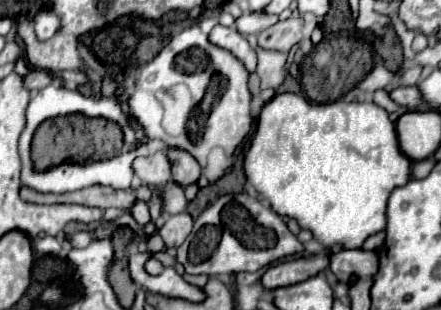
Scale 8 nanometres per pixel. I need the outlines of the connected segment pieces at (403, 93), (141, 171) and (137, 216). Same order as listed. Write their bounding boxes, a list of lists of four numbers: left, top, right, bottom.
[[391,87,423,109],[133,151,171,187],[129,201,149,225]]

